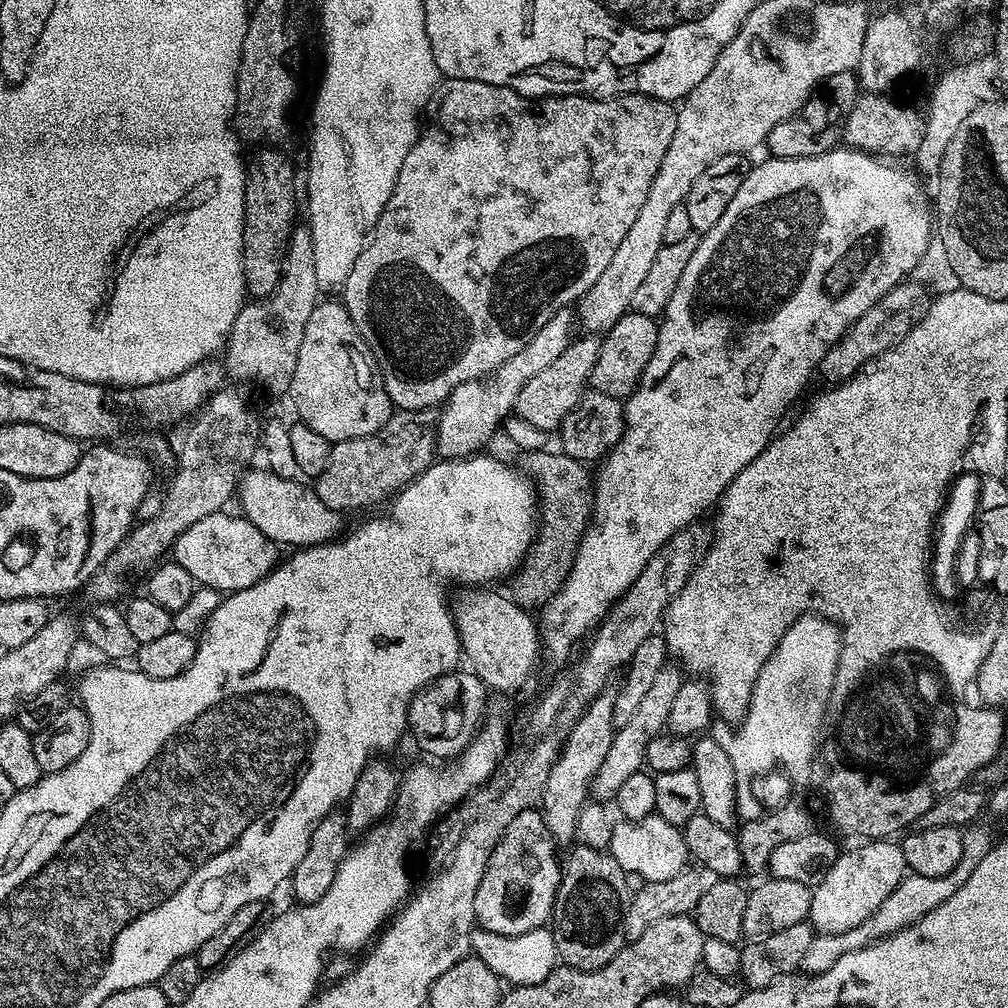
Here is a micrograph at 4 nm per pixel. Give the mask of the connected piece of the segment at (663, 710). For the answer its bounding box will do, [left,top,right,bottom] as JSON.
[590,666,686,801]

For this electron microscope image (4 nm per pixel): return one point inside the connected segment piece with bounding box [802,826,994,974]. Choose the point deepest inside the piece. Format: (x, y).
(914, 898)

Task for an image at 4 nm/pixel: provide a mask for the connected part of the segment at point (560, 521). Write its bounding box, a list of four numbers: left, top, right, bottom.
[510,450,594,610]

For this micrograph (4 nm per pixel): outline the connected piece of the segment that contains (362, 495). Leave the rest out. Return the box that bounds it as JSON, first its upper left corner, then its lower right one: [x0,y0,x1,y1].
[314,410,437,510]

